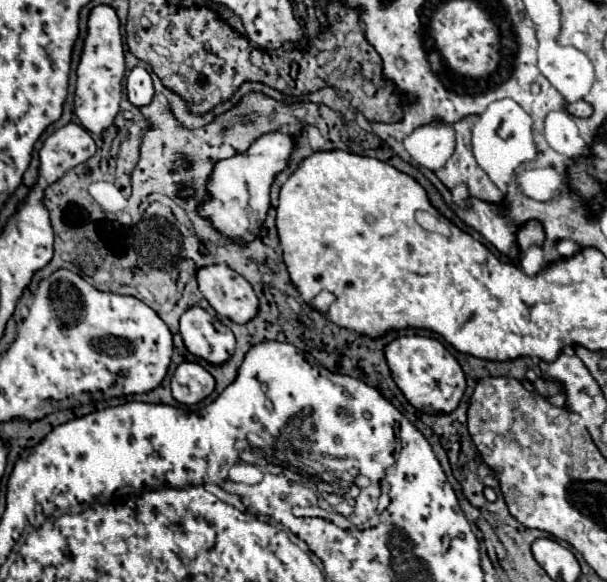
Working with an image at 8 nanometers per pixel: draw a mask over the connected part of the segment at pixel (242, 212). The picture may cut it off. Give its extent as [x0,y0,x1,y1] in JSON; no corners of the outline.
[197,131,295,241]

